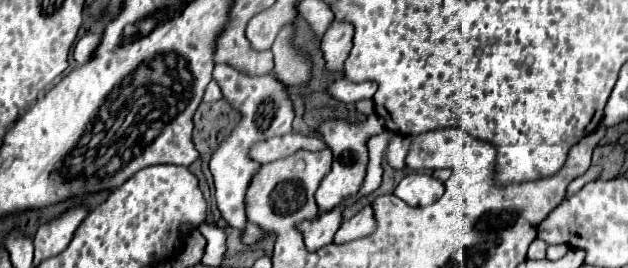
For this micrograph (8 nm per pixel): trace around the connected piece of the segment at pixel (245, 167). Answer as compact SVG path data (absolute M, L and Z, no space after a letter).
M216 65L212 73L214 81L222 89L222 95L228 103L234 103L236 111L242 115L240 123L234 127L234 131L212 151L210 157L210 173L214 177L214 189L216 189L216 207L226 221L226 227L242 229L246 225L246 205L244 195L246 187L252 179L252 175L258 169L258 163L248 159L248 149L258 139L268 139L274 135L290 133L292 119L294 119L294 107L292 99L286 91L286 87L272 75L246 75L230 65Z

